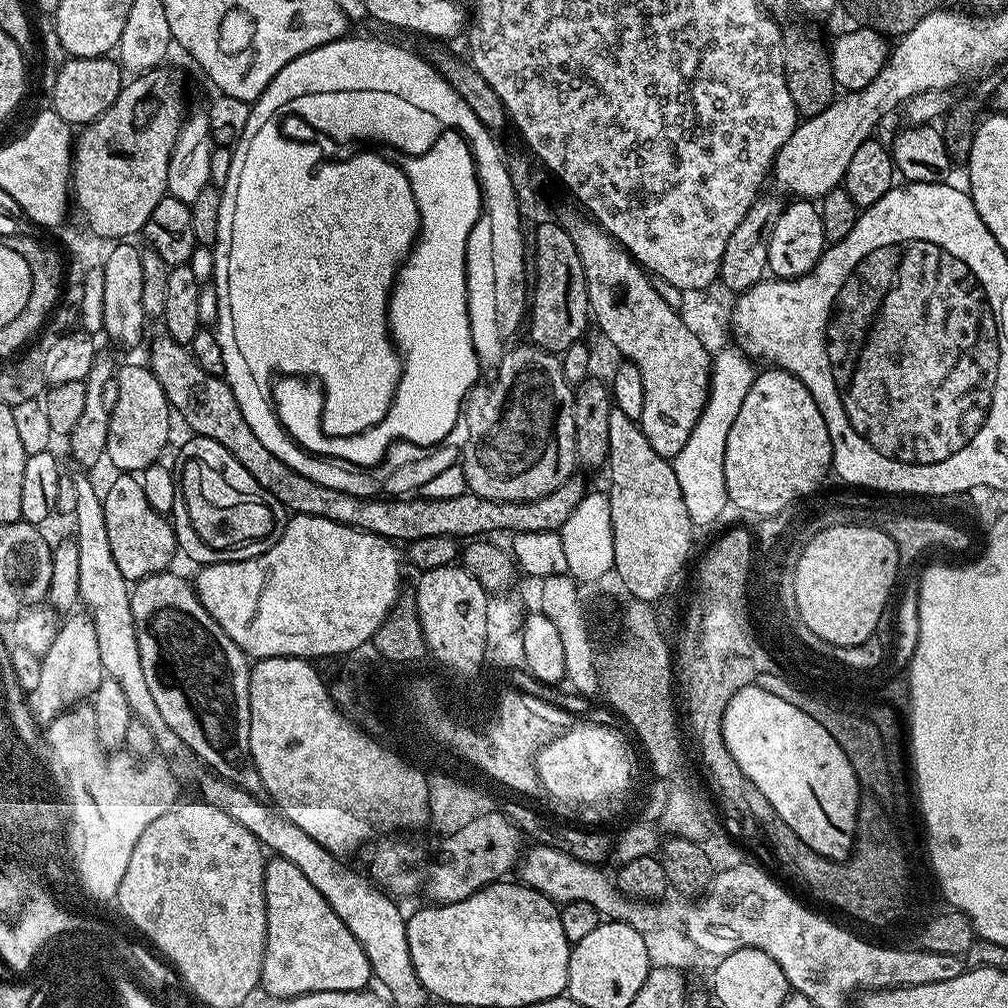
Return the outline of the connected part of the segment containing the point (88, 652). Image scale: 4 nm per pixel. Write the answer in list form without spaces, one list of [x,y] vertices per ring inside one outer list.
[[[80,610],[75,614],[65,615],[63,620],[64,625],[61,623],[57,627],[56,637],[42,655],[38,688],[30,693],[28,700],[34,718],[41,726],[52,724],[54,718],[58,718],[69,708],[75,708],[81,702],[87,701],[106,678],[102,662],[99,661],[98,641],[92,617],[87,611]]]

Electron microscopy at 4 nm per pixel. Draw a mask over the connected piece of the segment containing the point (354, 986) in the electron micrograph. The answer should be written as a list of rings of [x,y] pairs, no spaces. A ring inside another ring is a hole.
[[[272,858],[264,866],[266,946],[260,983],[269,997],[286,999],[314,991],[362,991],[373,979],[372,967],[354,934],[334,914],[330,902],[310,886],[310,878],[294,866]]]

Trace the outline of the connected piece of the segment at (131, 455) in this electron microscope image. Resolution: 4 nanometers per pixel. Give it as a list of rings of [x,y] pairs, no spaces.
[[[128,364],[119,369],[114,381],[114,399],[110,404],[110,430],[107,432],[105,459],[120,474],[139,474],[157,463],[168,444],[170,405],[151,367]]]

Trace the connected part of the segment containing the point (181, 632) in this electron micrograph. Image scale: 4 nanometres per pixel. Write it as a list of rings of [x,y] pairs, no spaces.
[[[169,570],[159,572],[153,576],[148,576],[144,580],[135,581],[134,587],[131,589],[132,594],[132,613],[134,614],[134,634],[138,640],[138,658],[142,658],[142,674],[146,678],[146,686],[150,690],[150,695],[154,698],[154,703],[158,705],[158,714],[162,714],[162,722],[166,722],[166,726],[170,726],[170,730],[174,730],[174,734],[178,734],[178,738],[182,738],[182,742],[192,752],[192,755],[200,761],[201,765],[208,764],[213,773],[221,780],[229,780],[234,786],[238,786],[242,790],[246,790],[246,794],[250,794],[250,798],[258,798],[258,802],[262,804],[272,804],[270,794],[266,790],[266,786],[262,782],[262,778],[258,774],[258,770],[254,766],[254,758],[250,750],[250,671],[249,657],[245,656],[244,651],[234,643],[226,634],[226,630],[222,630],[222,626],[218,626],[218,622],[206,610],[206,606],[202,606],[202,602],[196,596],[195,587],[191,583],[188,584],[180,576],[175,576],[175,571]]]

